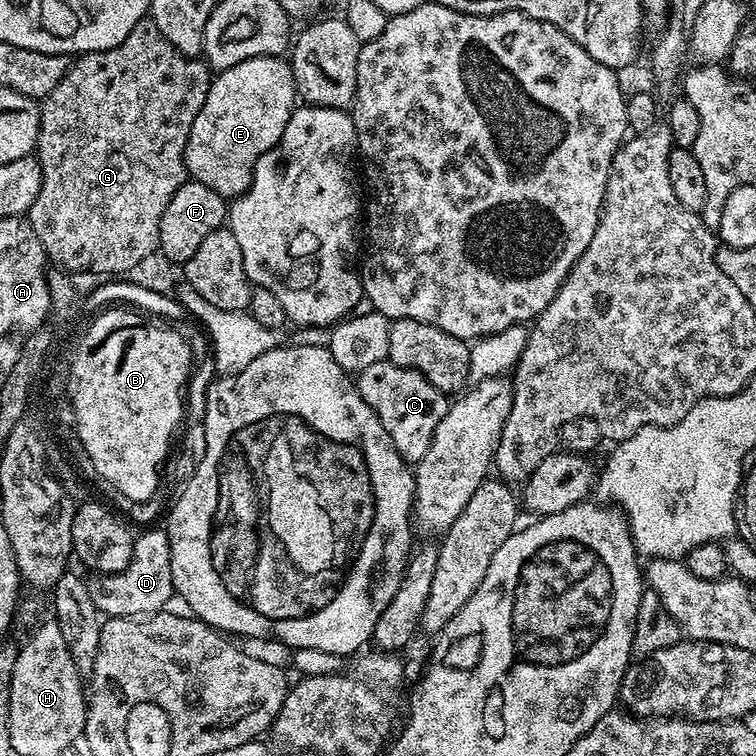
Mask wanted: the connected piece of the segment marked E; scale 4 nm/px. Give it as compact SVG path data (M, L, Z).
M259 56L246 58L246 62L238 62L238 66L219 69L212 77L212 85L206 94L206 102L202 102L202 110L198 110L198 118L194 118L194 126L190 126L190 138L184 151L187 175L210 186L210 190L222 197L243 196L252 181L252 168L258 158L280 143L282 130L286 130L286 122L290 122L297 107L296 83L292 65L287 59Z

